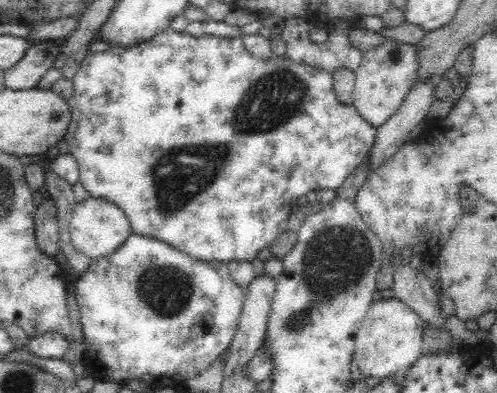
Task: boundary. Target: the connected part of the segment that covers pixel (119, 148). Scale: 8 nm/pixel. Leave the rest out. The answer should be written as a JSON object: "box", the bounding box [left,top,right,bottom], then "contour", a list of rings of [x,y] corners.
{"box":[64,28,376,262],"contour":[[[167,28],[145,42],[131,46],[111,45],[107,50],[89,53],[78,64],[72,81],[74,93],[67,100],[71,122],[64,139],[69,145],[69,154],[75,157],[79,167],[78,182],[91,197],[105,199],[123,209],[131,232],[167,241],[173,248],[203,262],[252,261],[258,252],[270,247],[279,233],[288,228],[290,214],[298,206],[298,197],[320,188],[339,188],[374,146],[376,128],[363,120],[354,104],[343,104],[338,100],[332,73],[293,60],[277,62],[272,58],[255,58],[244,47],[242,38],[196,37],[186,30],[177,32]]]}

